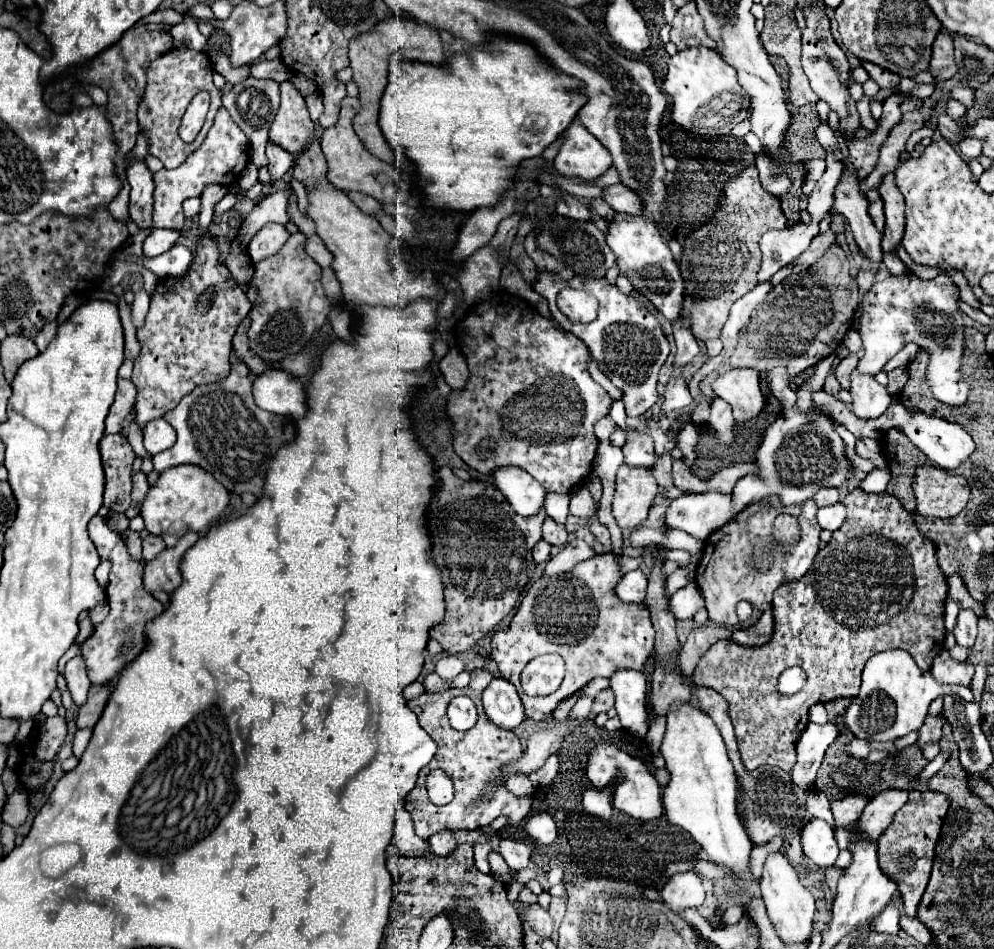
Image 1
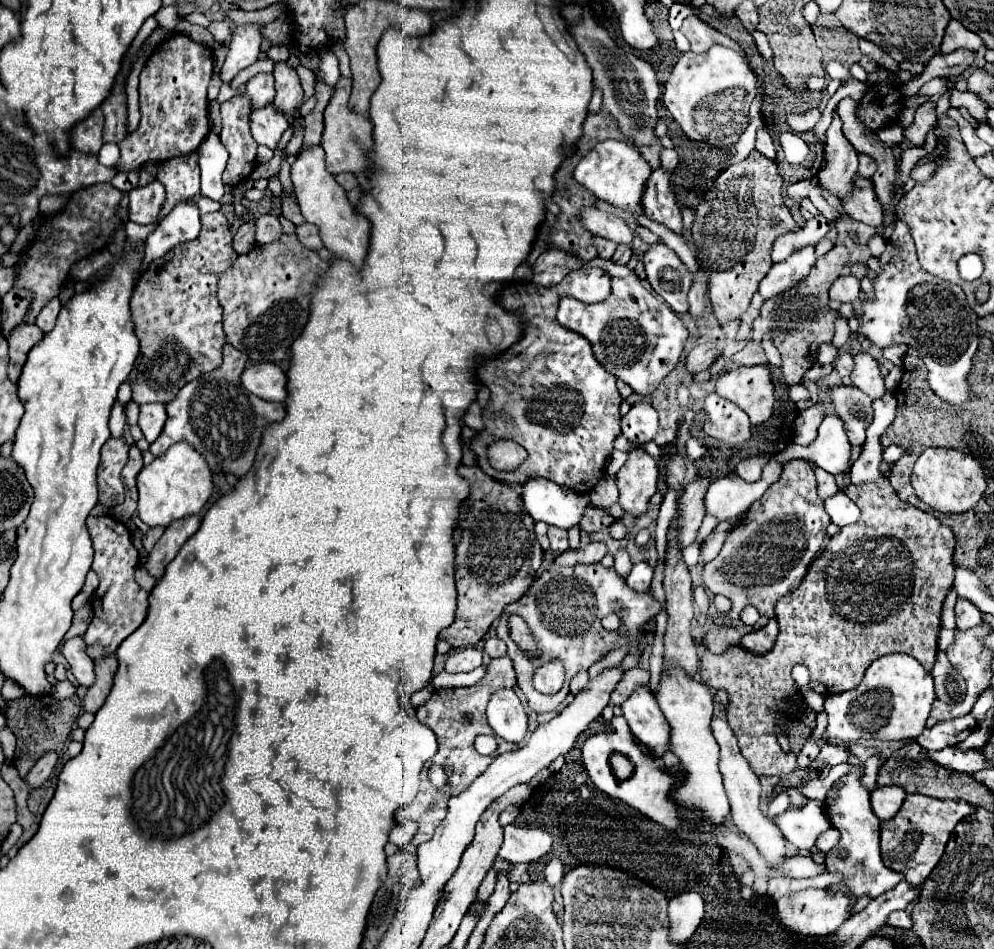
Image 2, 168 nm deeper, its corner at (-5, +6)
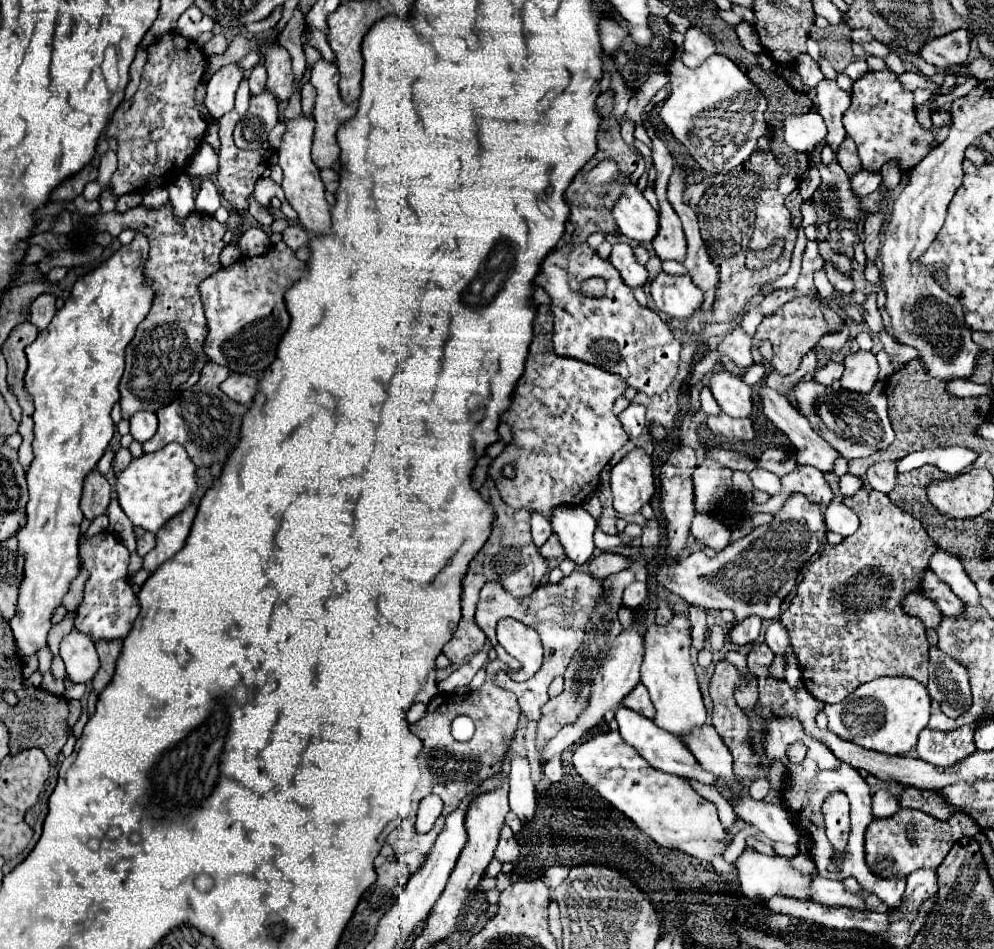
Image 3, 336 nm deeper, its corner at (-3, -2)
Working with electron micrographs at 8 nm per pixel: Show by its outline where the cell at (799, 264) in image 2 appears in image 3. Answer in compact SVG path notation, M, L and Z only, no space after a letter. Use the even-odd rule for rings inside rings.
M807 241L803 263L801 263L801 273L803 275L813 275L819 269L823 269L823 257L819 255L817 241Z

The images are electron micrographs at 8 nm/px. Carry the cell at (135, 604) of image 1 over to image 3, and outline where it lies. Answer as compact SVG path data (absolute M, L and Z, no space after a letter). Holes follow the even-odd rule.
M103 531L81 545L83 565L89 571L89 579L83 589L83 601L75 611L75 627L97 639L125 639L139 615L139 599L127 583L129 551L115 535Z

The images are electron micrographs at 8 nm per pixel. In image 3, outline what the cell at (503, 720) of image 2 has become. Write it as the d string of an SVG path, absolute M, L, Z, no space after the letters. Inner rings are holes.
M513 757L511 771L509 771L509 807L521 819L523 825L529 825L535 815L537 799L535 799L535 785L529 777L529 763L523 757Z

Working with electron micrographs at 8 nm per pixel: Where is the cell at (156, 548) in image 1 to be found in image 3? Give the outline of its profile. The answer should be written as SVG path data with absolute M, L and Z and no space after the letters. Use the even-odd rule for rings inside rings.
M145 531L145 535L137 539L137 553L139 553L141 557L145 557L153 547L155 547L155 535Z

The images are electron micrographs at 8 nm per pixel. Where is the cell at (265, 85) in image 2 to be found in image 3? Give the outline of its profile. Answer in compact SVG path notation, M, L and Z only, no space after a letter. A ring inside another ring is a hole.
M255 65L251 75L249 75L249 87L251 87L251 93L257 95L265 89L265 81L267 81L267 73L265 73L265 67L263 65Z

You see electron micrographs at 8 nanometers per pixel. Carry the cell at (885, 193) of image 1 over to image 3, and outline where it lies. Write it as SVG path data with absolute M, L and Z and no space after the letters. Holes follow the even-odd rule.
M845 139L841 143L841 147L837 149L837 163L847 172L849 176L856 174L861 167L861 161L857 153L857 147L853 143L853 139Z

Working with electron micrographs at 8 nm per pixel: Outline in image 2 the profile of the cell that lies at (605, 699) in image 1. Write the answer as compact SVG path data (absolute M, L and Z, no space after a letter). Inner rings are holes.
M635 667L635 669L629 669L621 681L617 683L615 691L611 693L611 705L621 705L633 691L635 687L639 685L647 685L649 683L649 671L641 669L641 667Z

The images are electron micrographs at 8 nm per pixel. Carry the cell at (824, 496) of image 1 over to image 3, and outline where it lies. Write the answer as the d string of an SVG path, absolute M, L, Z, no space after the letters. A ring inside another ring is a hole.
M799 465L799 467L795 467L795 471L791 471L789 475L783 477L781 491L775 497L771 497L767 503L758 505L753 500L745 501L745 513L748 515L759 512L777 513L781 509L781 505L785 503L785 499L793 493L803 493L809 501L819 503L823 507L829 505L833 499L831 487L823 479L823 473L811 465Z

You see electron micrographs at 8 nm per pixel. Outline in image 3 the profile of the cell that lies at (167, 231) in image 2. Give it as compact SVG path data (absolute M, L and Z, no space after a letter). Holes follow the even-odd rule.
M181 173L169 185L169 201L173 205L177 219L185 219L195 211L195 187L189 173Z

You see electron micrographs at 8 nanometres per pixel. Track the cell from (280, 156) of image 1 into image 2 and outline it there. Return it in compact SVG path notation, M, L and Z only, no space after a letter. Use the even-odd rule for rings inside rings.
M267 105L251 113L251 133L259 145L277 151L279 139L287 129L289 129L289 121L281 113L277 113L273 105Z

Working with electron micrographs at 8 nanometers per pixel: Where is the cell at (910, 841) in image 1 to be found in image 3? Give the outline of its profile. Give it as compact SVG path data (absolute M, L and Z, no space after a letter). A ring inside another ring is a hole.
M899 809L889 819L873 819L865 831L865 859L877 877L907 877L917 869L937 869L949 849L963 837L975 837L977 823L965 813L955 813L949 821L937 821L923 811Z

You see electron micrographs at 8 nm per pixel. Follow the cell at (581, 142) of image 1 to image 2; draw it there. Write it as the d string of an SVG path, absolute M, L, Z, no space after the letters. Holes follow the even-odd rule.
M605 139L599 141L575 167L573 177L577 183L587 187L595 197L613 203L615 207L627 209L627 211L641 211L641 193L643 185L649 177L651 169L649 165L641 159L639 151L625 141L617 139Z

